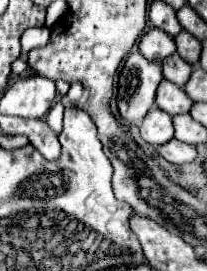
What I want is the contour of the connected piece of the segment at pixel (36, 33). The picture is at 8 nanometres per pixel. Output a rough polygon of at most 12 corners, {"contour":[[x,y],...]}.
{"contour":[[47,27],[27,29],[21,37],[23,53],[45,47]]}

